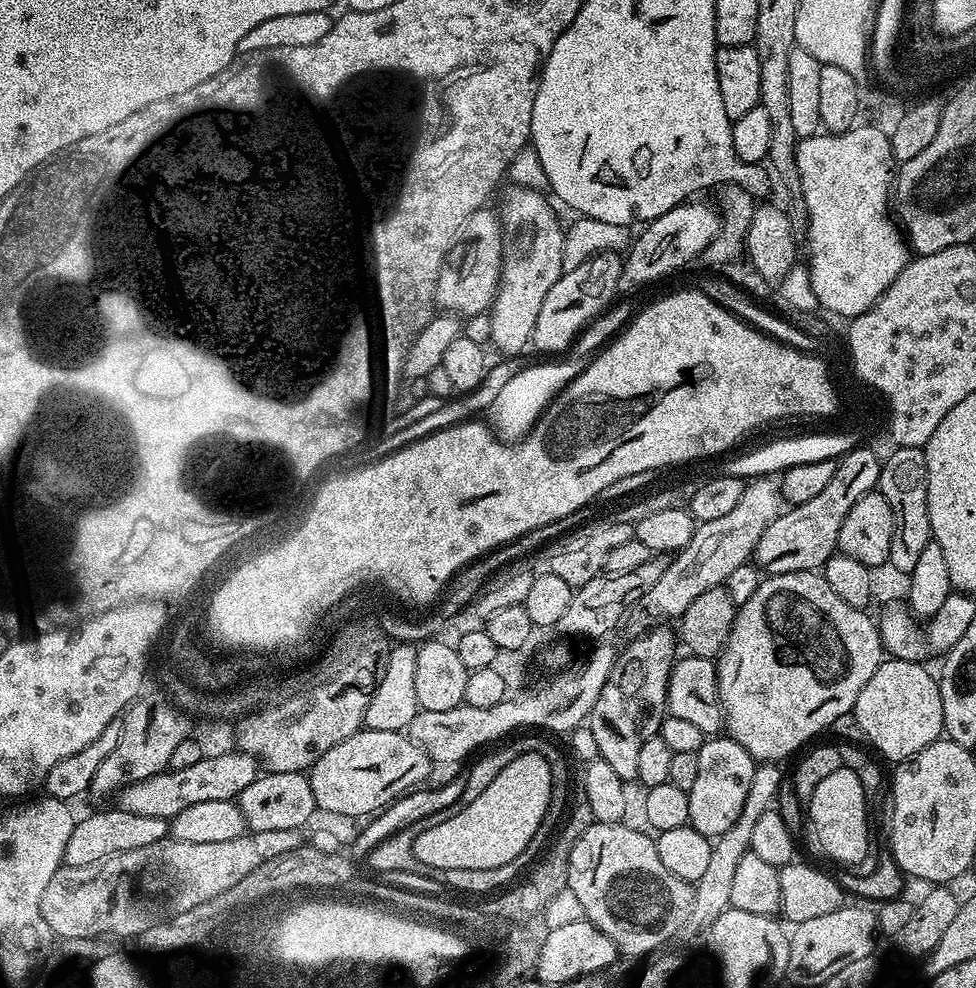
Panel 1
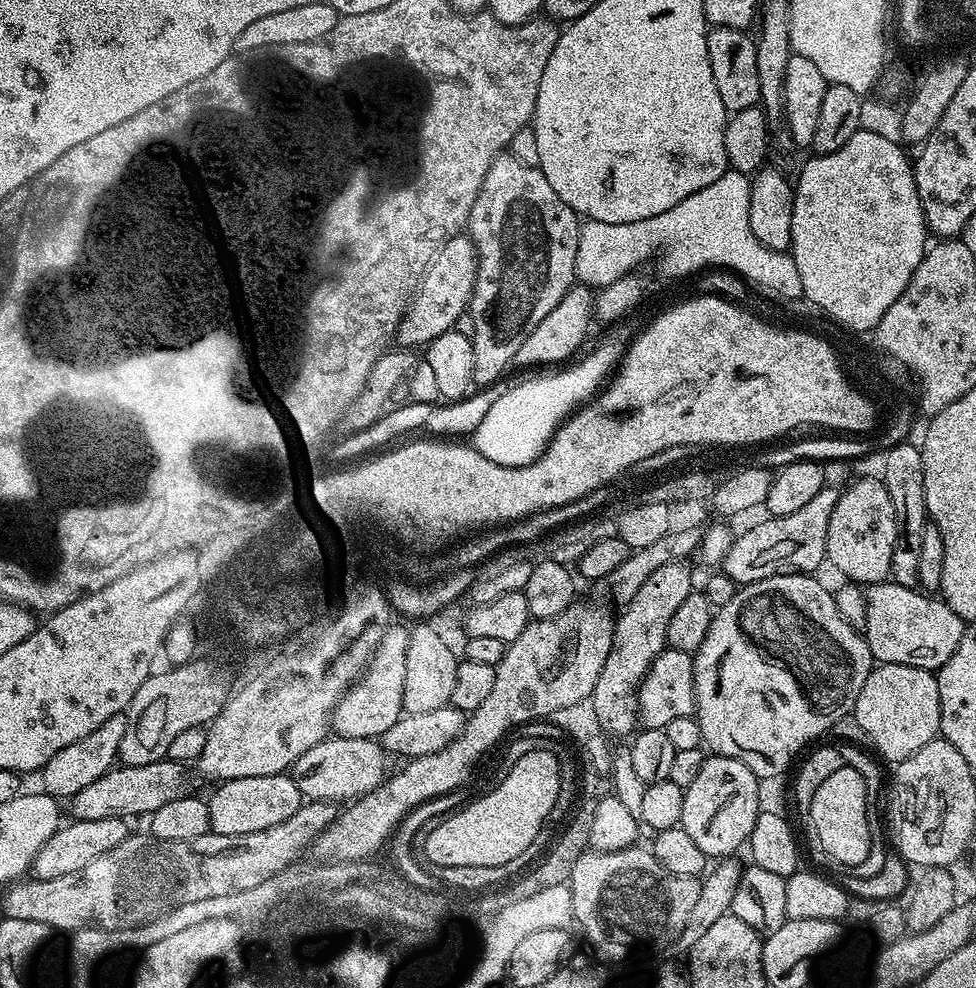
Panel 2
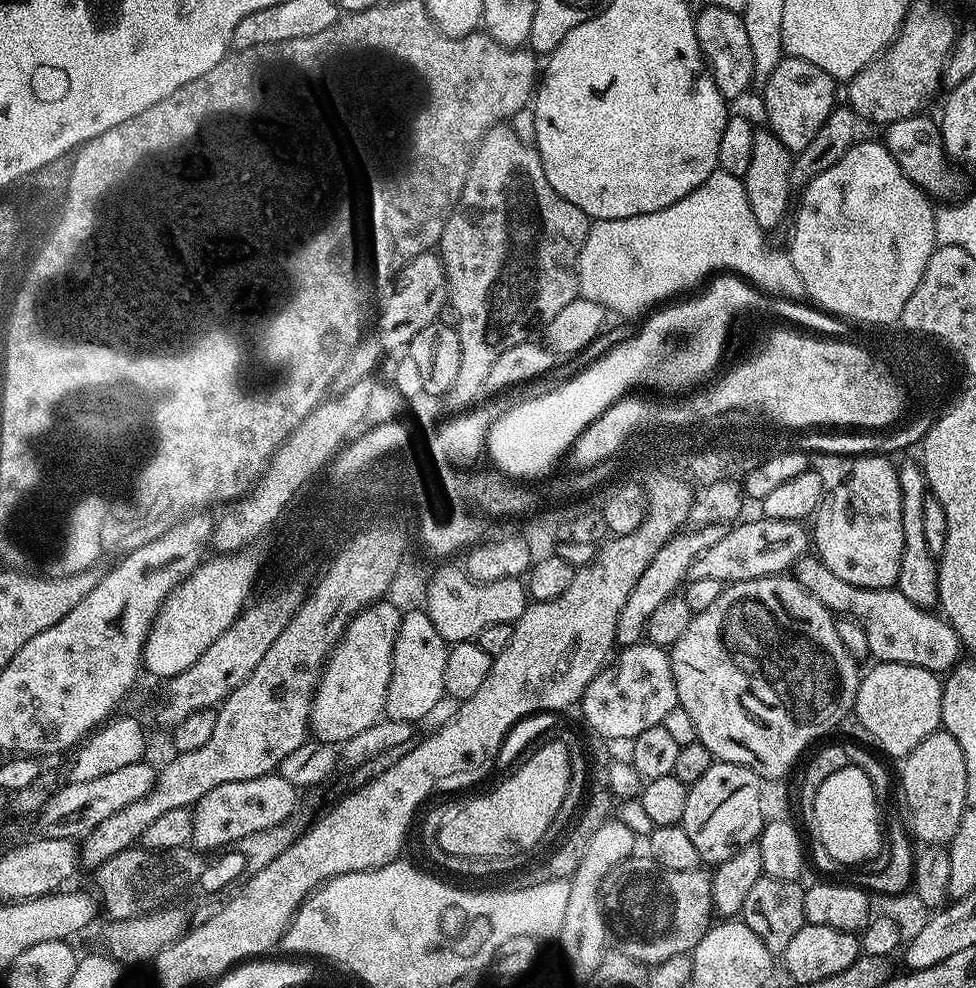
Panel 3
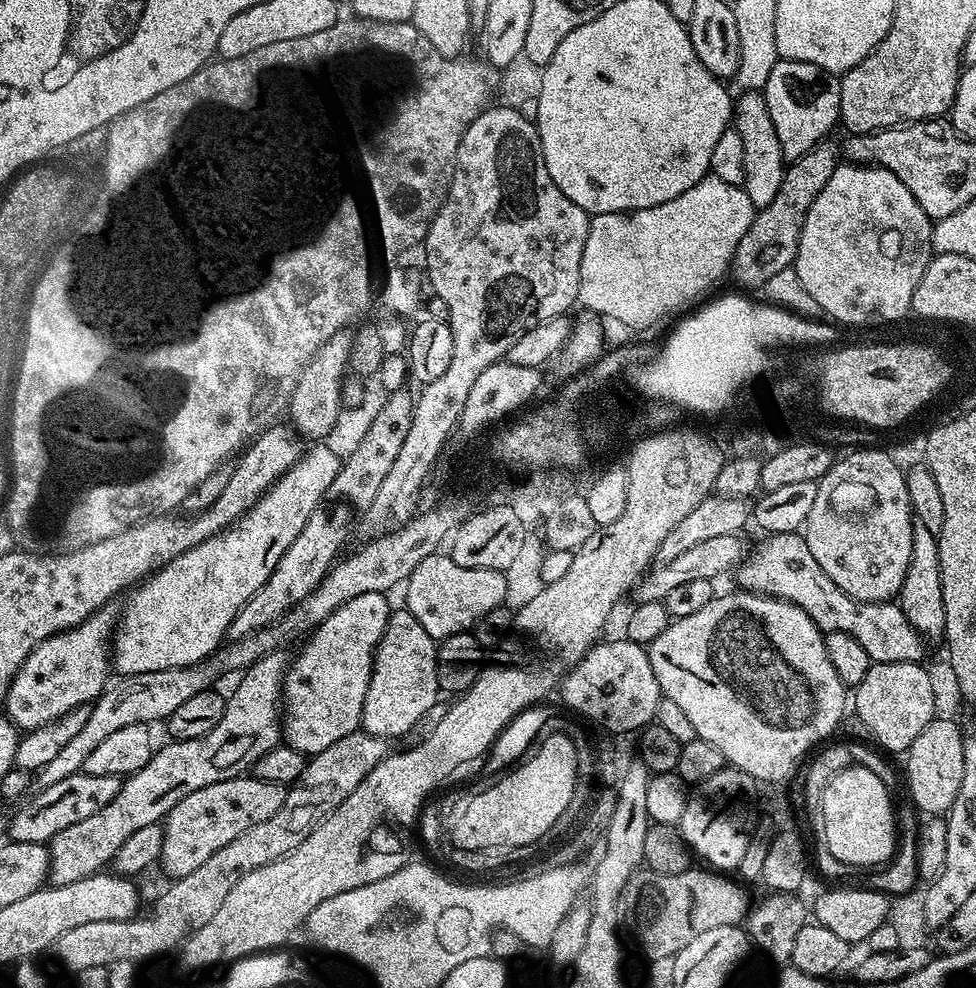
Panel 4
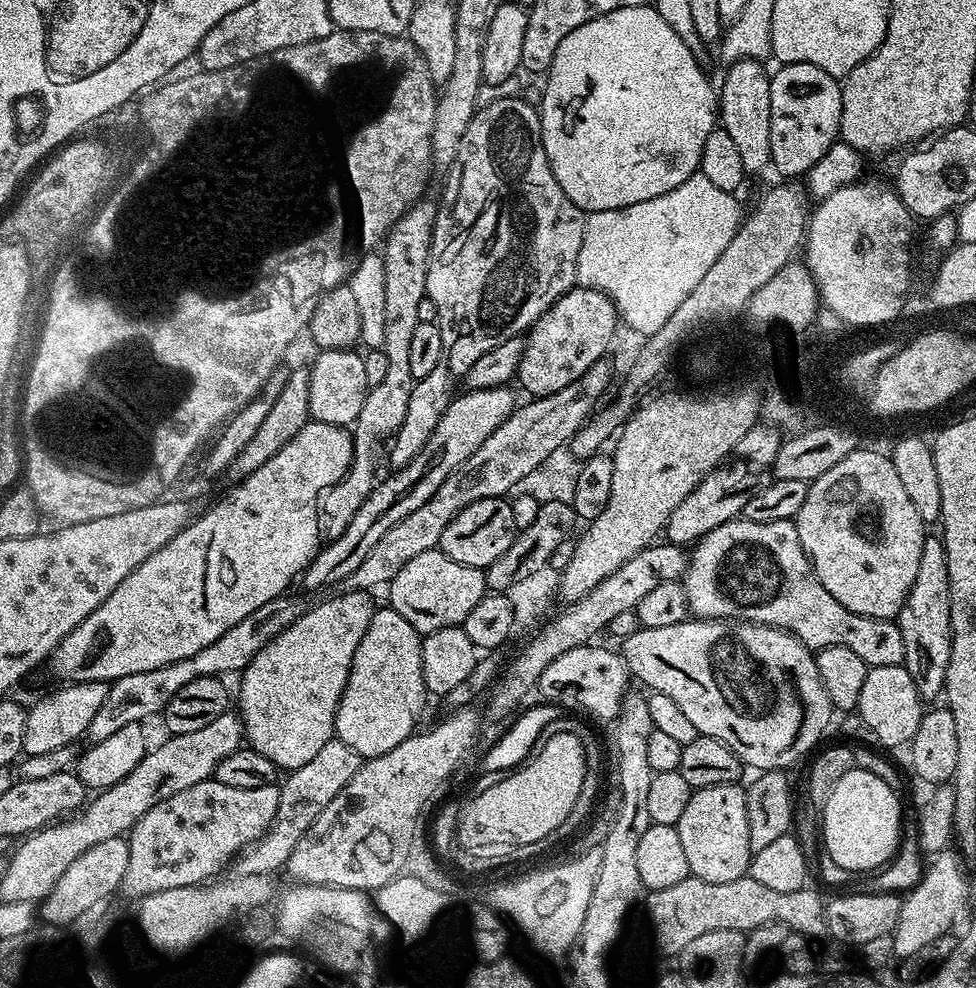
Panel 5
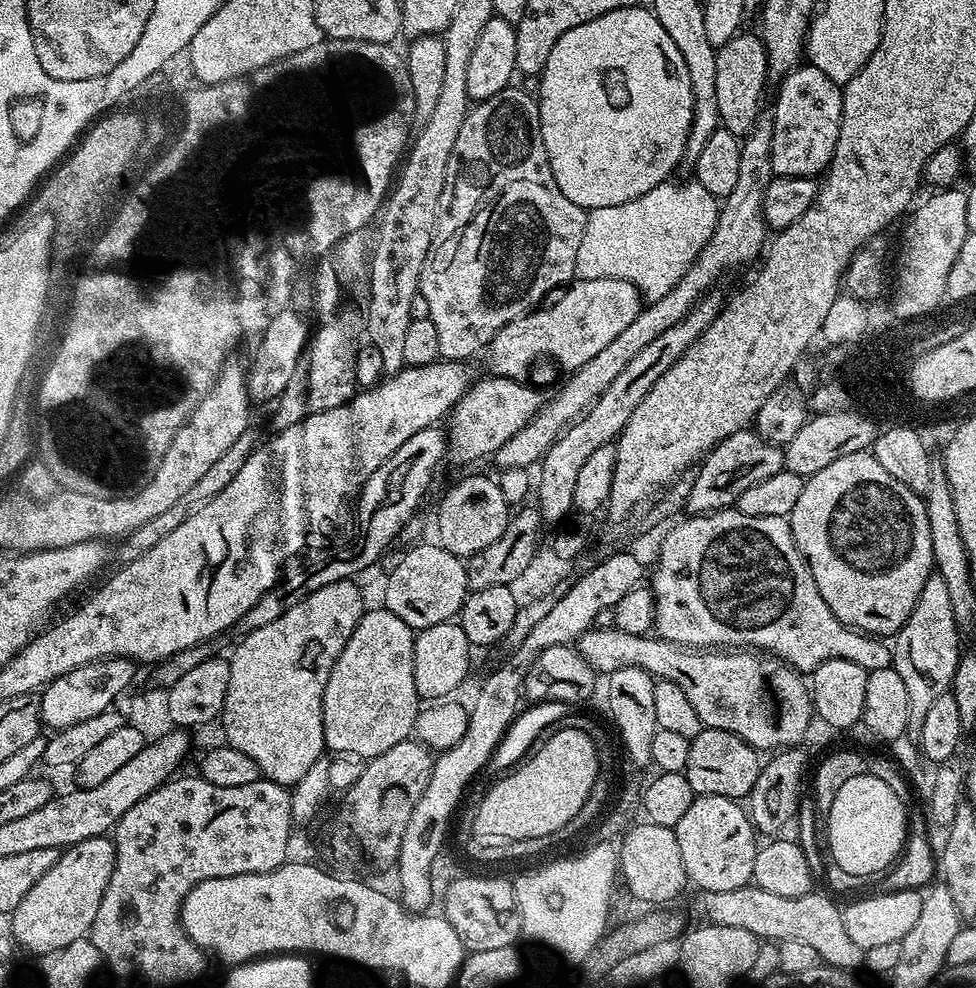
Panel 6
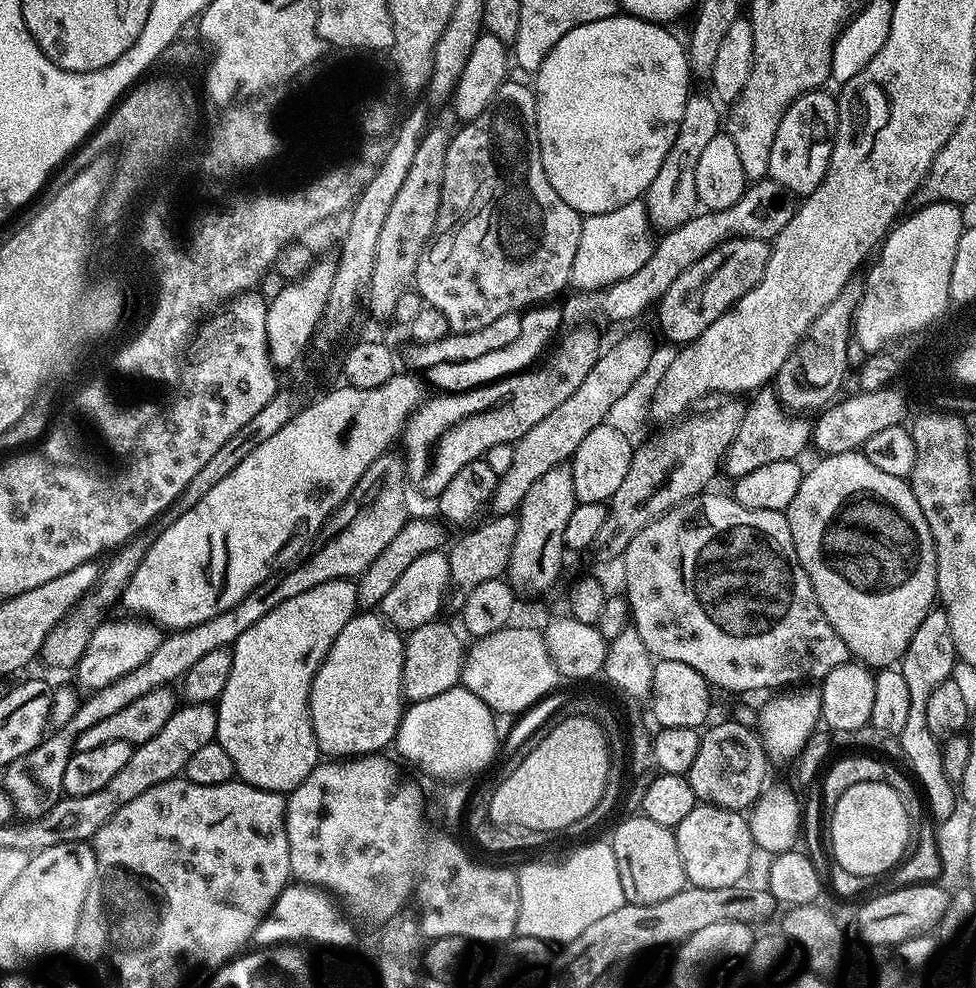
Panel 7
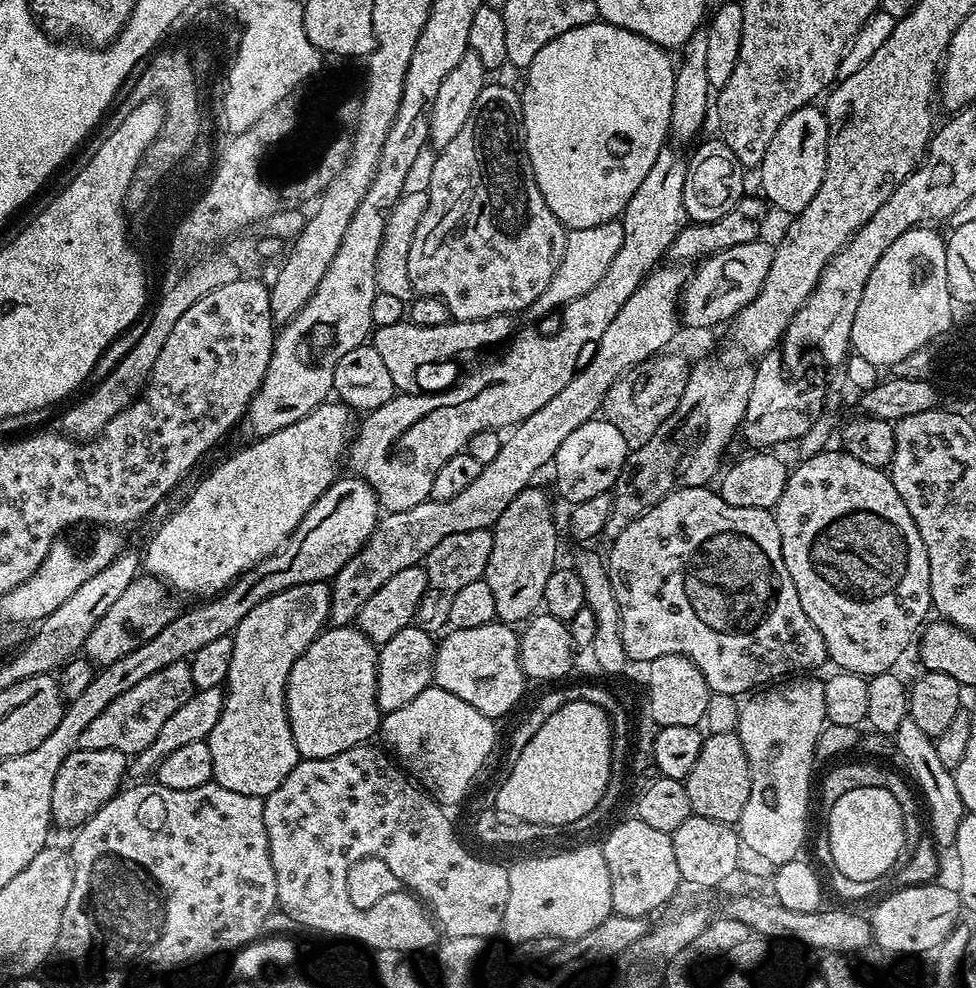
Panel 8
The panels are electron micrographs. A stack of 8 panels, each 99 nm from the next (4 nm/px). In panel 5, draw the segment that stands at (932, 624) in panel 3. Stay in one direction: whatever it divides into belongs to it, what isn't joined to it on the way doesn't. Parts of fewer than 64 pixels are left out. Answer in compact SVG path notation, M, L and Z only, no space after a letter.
M737 518L714 526L708 534L697 540L684 569L682 587L686 607L693 617L702 620L748 620L751 624L770 624L773 628L785 628L792 632L807 648L819 650L826 646L846 646L862 658L869 668L901 666L906 654L902 642L902 630L896 620L866 618L846 610L822 582L818 582L812 562L804 552L798 538L798 530L791 520L782 522L750 522Z

